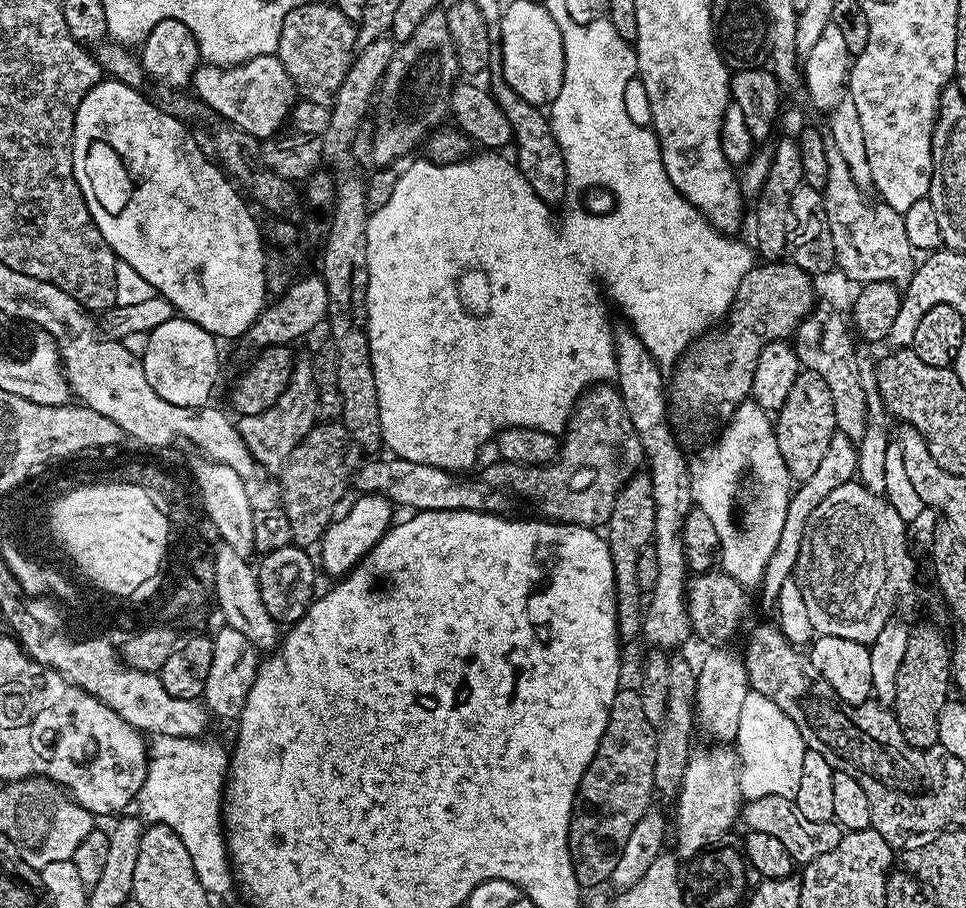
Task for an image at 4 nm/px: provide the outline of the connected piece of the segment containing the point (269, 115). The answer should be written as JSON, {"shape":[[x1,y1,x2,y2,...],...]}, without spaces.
{"shape":[[276,54,221,68,205,63,196,69,194,92,205,109,213,108,219,119,257,138,275,136,281,131,298,103,296,84]]}

